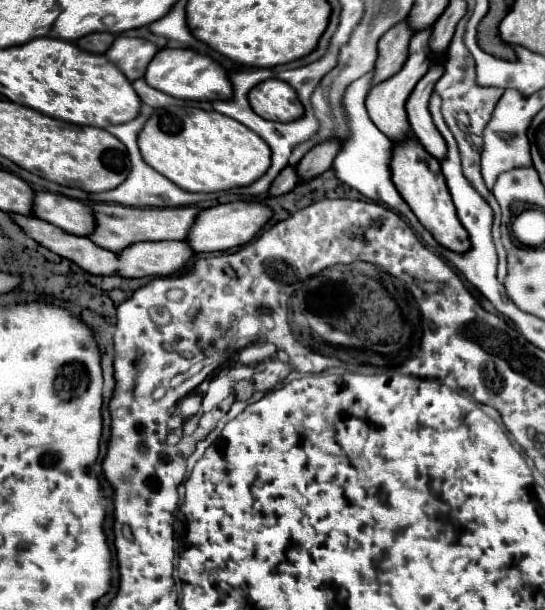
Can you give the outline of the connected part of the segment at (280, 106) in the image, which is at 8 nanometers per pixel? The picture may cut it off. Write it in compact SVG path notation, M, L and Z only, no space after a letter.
M269 78L257 84L249 92L249 102L253 110L267 120L275 122L293 122L303 116L303 106L295 90L277 78Z

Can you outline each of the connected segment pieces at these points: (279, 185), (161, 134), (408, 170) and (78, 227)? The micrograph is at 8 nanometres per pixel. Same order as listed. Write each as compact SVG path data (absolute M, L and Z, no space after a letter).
M289 166L289 168L283 168L283 172L279 172L277 180L271 184L271 190L269 190L269 196L281 196L289 190L293 190L293 186L297 184L297 174L295 174L295 166Z
M171 106L151 114L139 132L143 160L187 192L221 192L249 186L271 166L269 146L245 124L201 108Z
M407 138L393 144L389 168L391 168L393 184L397 186L399 194L403 194L403 200L409 204L409 208L419 218L419 222L435 236L435 240L453 252L467 252L471 248L471 242L467 230L463 228L463 224L455 214L455 206L447 190L445 178L441 174L439 160L435 160L435 156L431 156L419 144L417 138Z
M37 192L35 216L63 228L65 232L73 232L75 236L89 236L95 230L91 204L67 198L63 194Z

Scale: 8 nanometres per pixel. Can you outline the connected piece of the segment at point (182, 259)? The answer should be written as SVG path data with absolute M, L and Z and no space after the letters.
M185 240L138 242L133 248L119 252L119 276L169 276L183 270L193 254L193 248Z

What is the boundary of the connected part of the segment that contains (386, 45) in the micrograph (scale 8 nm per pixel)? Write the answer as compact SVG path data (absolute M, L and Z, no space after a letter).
M407 20L397 22L391 30L385 32L385 36L379 40L379 58L375 64L373 84L387 80L395 72L399 72L399 68L407 60L407 48L413 34L415 30L409 26Z

